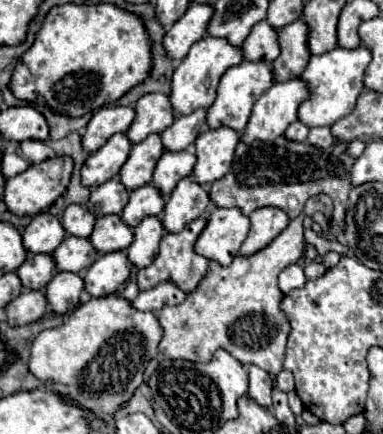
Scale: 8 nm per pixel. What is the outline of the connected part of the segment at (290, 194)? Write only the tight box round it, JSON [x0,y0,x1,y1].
[209,137,355,227]

